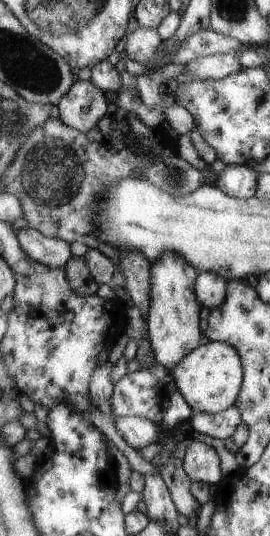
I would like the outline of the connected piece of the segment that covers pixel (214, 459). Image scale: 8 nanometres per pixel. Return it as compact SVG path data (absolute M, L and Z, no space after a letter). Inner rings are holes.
M189 439L190 443L182 459L183 471L193 481L217 483L221 479L219 457L217 453L204 443Z

